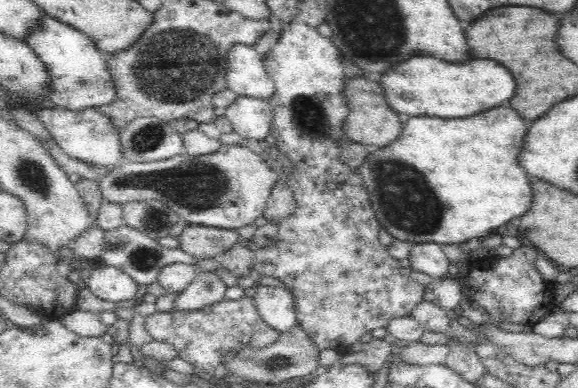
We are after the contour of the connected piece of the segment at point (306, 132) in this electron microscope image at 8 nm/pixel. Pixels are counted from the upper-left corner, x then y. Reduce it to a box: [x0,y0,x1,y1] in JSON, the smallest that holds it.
[253,21,424,352]

